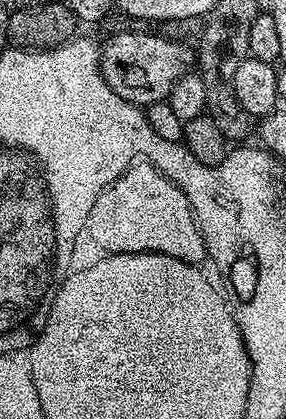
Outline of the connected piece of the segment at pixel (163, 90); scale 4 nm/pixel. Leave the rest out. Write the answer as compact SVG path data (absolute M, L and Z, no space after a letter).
M159 32L151 34L113 33L108 43L100 46L100 71L112 91L122 100L147 108L155 102L163 102L178 80L189 73L194 62L193 51L180 42L171 42Z

